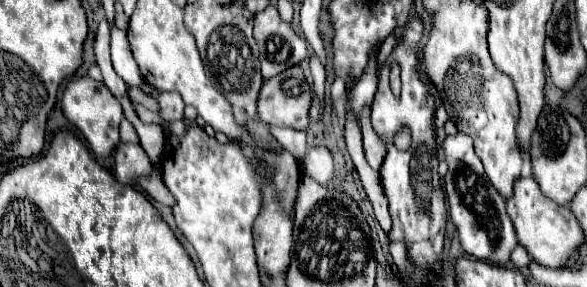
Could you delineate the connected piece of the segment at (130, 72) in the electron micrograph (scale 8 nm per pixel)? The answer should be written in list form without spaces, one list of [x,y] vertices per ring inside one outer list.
[[[115,25],[111,27],[111,57],[115,71],[127,81],[127,85],[139,87],[139,83],[143,83],[143,77],[127,43],[127,33],[119,31]]]

